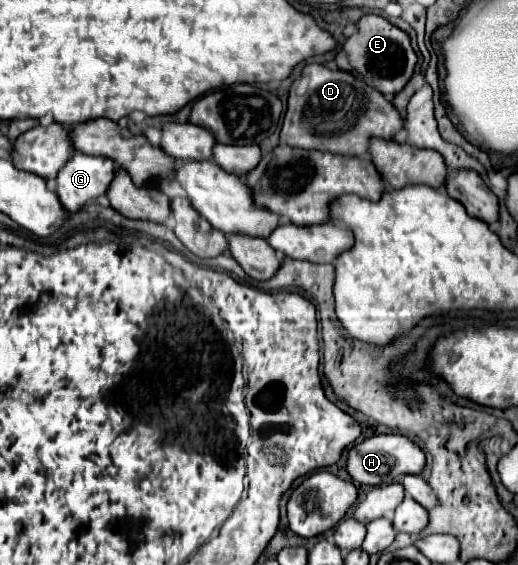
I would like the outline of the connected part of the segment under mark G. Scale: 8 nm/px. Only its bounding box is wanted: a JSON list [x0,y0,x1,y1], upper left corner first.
[56,152,114,212]

